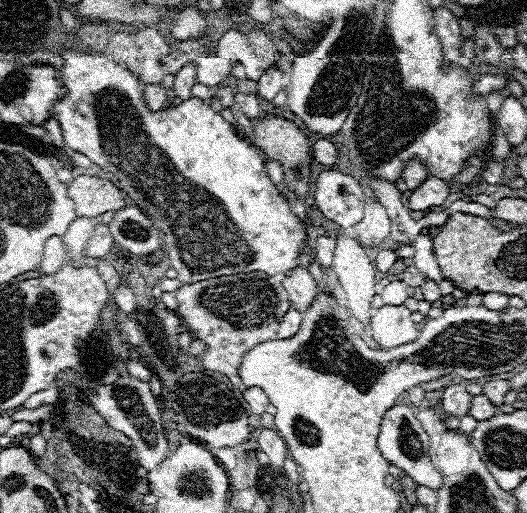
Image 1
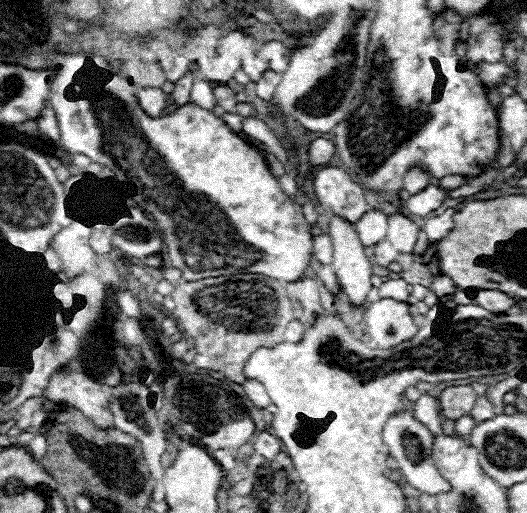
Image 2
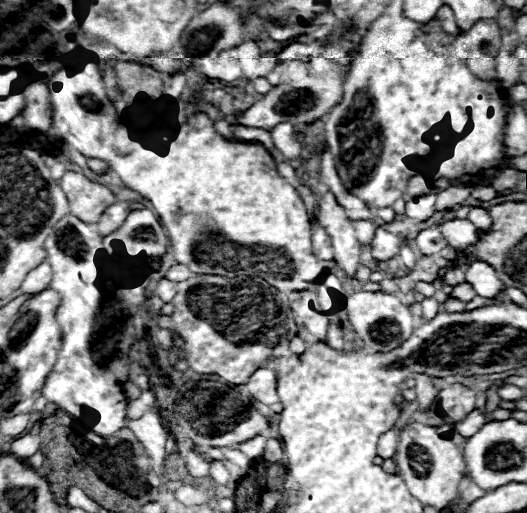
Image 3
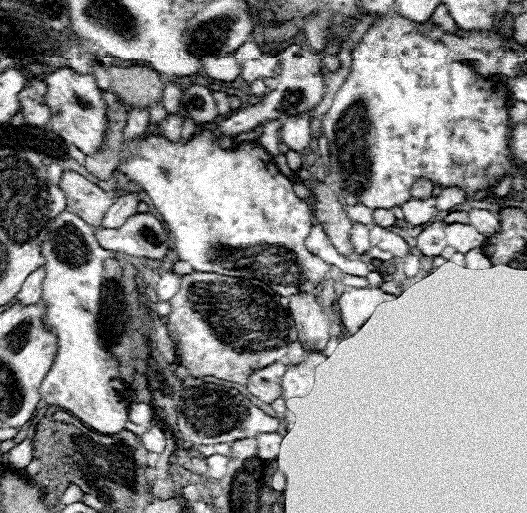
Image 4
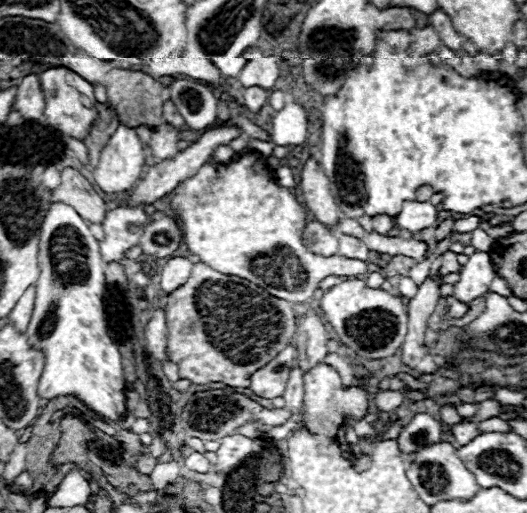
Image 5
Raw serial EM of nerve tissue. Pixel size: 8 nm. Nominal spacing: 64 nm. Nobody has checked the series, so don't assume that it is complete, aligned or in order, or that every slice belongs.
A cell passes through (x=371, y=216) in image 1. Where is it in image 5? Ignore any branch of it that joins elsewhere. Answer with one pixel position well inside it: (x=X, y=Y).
(x=352, y=247)

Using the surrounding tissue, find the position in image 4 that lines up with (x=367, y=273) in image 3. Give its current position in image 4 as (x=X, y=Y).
(x=367, y=273)

